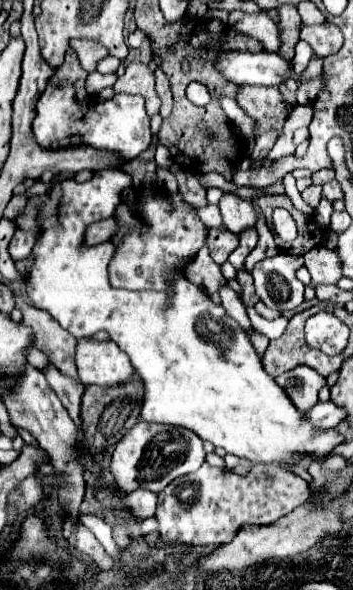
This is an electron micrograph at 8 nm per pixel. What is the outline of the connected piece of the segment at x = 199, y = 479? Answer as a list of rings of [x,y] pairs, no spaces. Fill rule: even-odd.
[[[204,464],[198,470],[198,474],[188,474],[180,480],[174,480],[160,494],[160,504],[156,508],[156,518],[158,518],[158,524],[160,524],[162,538],[168,540],[168,542],[184,542],[184,544],[190,544],[190,546],[208,546],[208,544],[220,546],[220,544],[230,542],[244,524],[262,524],[262,526],[272,524],[278,518],[292,512],[296,506],[304,504],[308,498],[310,498],[308,484],[300,476],[296,476],[294,472],[290,472],[286,468],[280,468],[280,472],[276,472],[276,480],[268,480],[268,476],[264,476],[264,468],[260,468],[260,464],[254,466],[252,472],[246,478],[242,478],[242,476],[238,476],[238,474],[234,474],[226,468],[212,468],[212,466]],[[184,486],[194,488],[192,492],[194,492],[196,502],[190,504],[190,506],[180,500],[180,492],[184,490]]]

